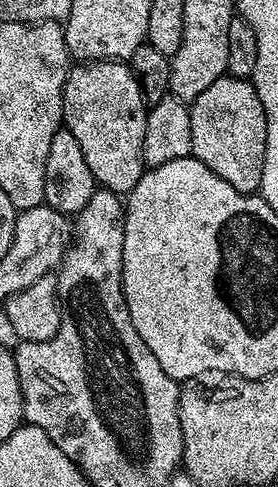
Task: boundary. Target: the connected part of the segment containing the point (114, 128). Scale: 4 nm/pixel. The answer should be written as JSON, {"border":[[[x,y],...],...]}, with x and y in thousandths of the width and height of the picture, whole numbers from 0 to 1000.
{"border":[[[331,123],[273,129],[245,146],[227,179],[227,255],[291,298],[291,318],[356,386],[464,398],[493,382],[522,351],[514,294],[532,228],[493,160],[453,129]]]}

